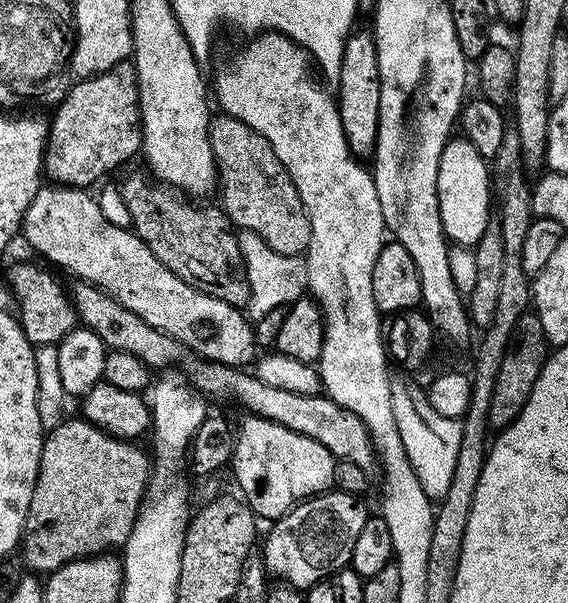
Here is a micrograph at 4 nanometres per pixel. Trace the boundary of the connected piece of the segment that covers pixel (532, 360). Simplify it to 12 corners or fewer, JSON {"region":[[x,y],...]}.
{"region":[[535,311],[508,335],[488,415],[493,429],[522,414],[548,361]]}

